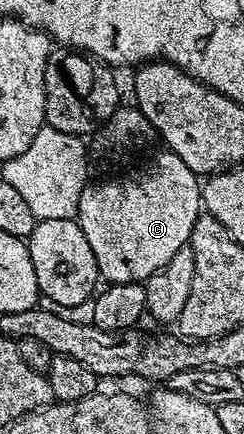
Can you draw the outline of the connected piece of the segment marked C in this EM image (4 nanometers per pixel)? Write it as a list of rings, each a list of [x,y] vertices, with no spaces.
[[[163,152],[156,158],[149,174],[141,176],[137,182],[100,182],[97,186],[85,185],[80,197],[78,221],[86,240],[90,240],[90,252],[94,252],[100,278],[105,283],[138,282],[145,283],[148,277],[158,272],[174,257],[178,248],[189,245],[194,232],[194,224],[202,213],[201,179],[178,156]]]

